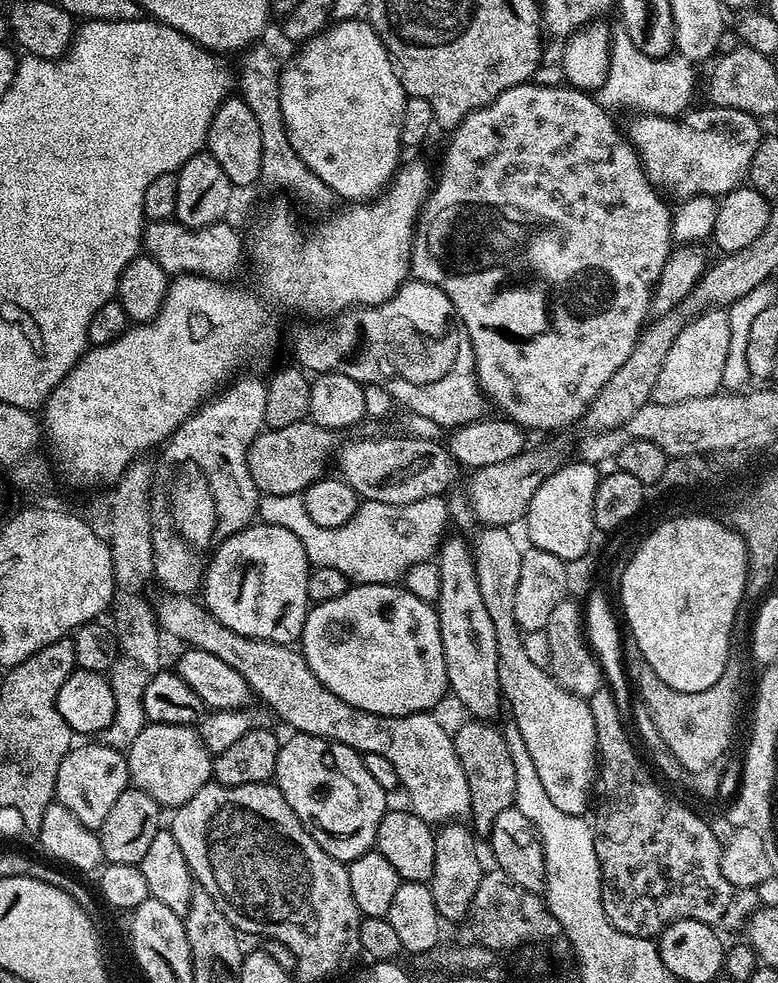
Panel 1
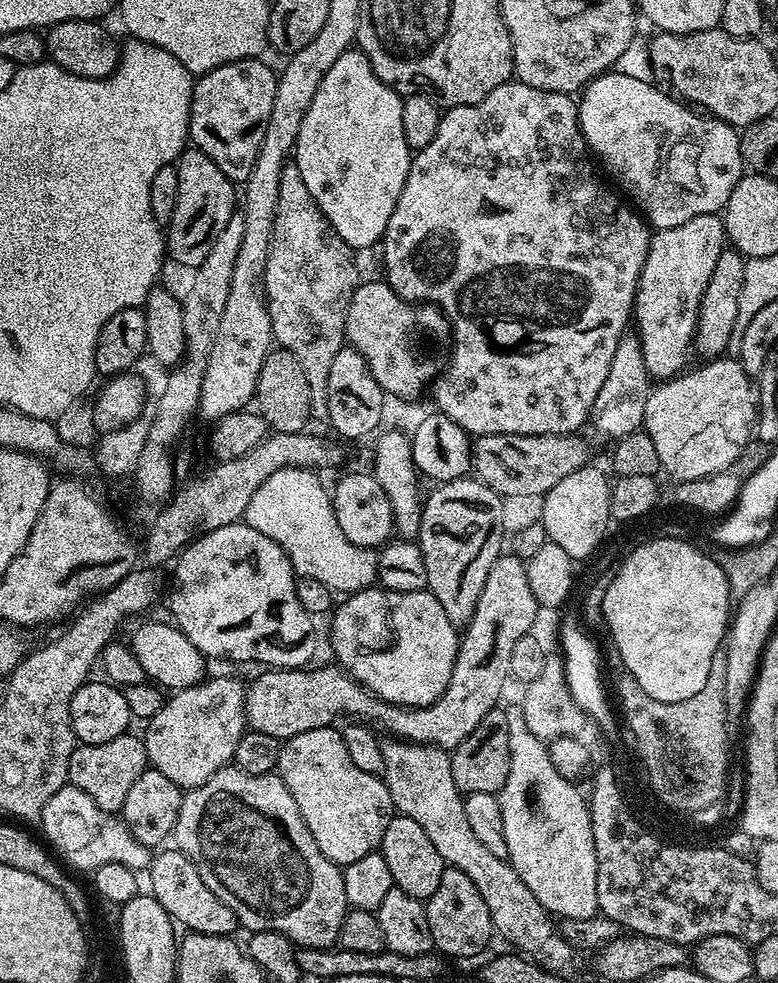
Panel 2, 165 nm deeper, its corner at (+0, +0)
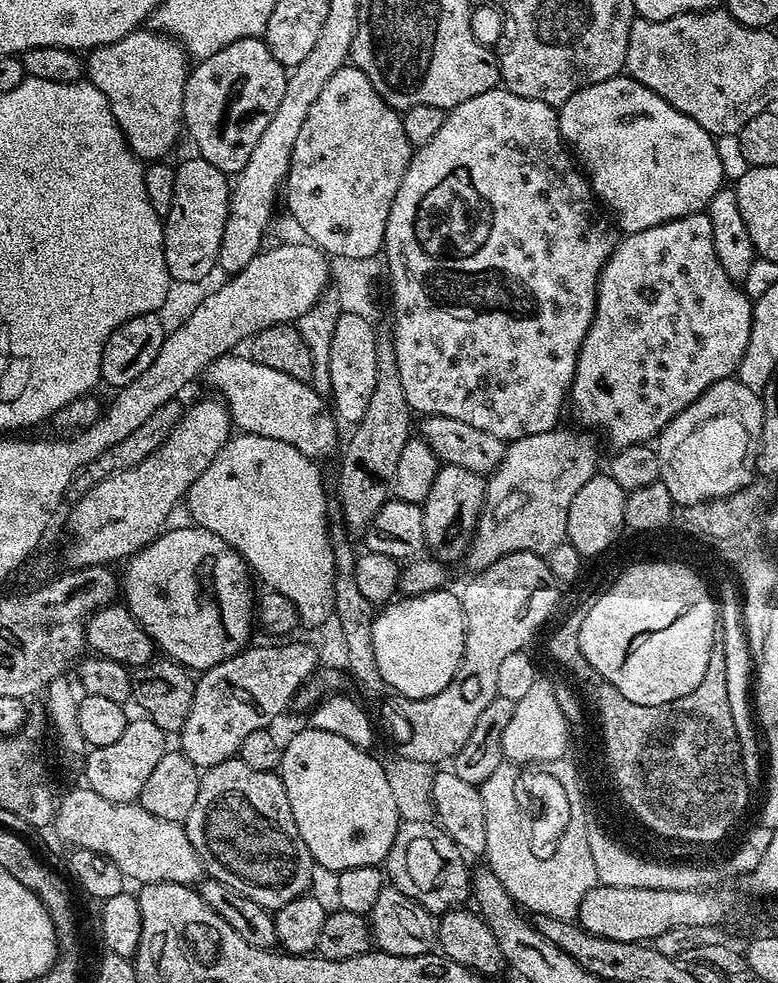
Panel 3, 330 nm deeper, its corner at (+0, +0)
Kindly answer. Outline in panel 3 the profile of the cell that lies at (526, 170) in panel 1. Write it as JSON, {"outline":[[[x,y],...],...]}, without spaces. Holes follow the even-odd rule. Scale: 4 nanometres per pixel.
{"outline":[[[497,86],[486,90],[486,94],[478,94],[478,98],[462,102],[445,115],[438,134],[434,134],[426,146],[413,151],[402,186],[398,186],[398,194],[394,194],[390,218],[386,218],[382,249],[386,276],[388,272],[388,280],[392,283],[393,324],[390,331],[398,354],[398,374],[402,378],[406,402],[413,413],[458,418],[458,422],[486,430],[486,434],[494,434],[505,442],[546,434],[559,425],[556,423],[560,420],[560,411],[564,404],[566,408],[572,390],[576,355],[580,353],[596,313],[600,275],[617,245],[615,239],[608,240],[608,224],[603,215],[605,213],[598,207],[592,185],[574,163],[560,135],[560,118],[553,105],[534,98],[522,98],[503,86]]]}

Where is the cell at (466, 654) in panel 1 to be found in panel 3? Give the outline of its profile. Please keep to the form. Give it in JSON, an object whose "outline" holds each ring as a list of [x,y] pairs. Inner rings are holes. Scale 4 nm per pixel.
{"outline":[[[443,465],[434,478],[434,486],[430,494],[424,499],[424,542],[429,549],[433,548],[435,555],[441,561],[456,560],[465,555],[472,537],[476,534],[476,523],[480,520],[480,511],[484,508],[485,477],[474,474],[470,470],[462,470],[462,466]]]}

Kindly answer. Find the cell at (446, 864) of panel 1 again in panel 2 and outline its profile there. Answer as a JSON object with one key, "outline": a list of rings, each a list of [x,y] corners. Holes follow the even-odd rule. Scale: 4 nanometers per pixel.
{"outline":[[[445,867],[442,879],[438,881],[438,890],[424,904],[426,922],[430,922],[433,949],[445,958],[451,956],[476,956],[488,948],[494,937],[490,910],[486,910],[486,901],[478,894],[478,886],[462,874],[462,870]]]}

